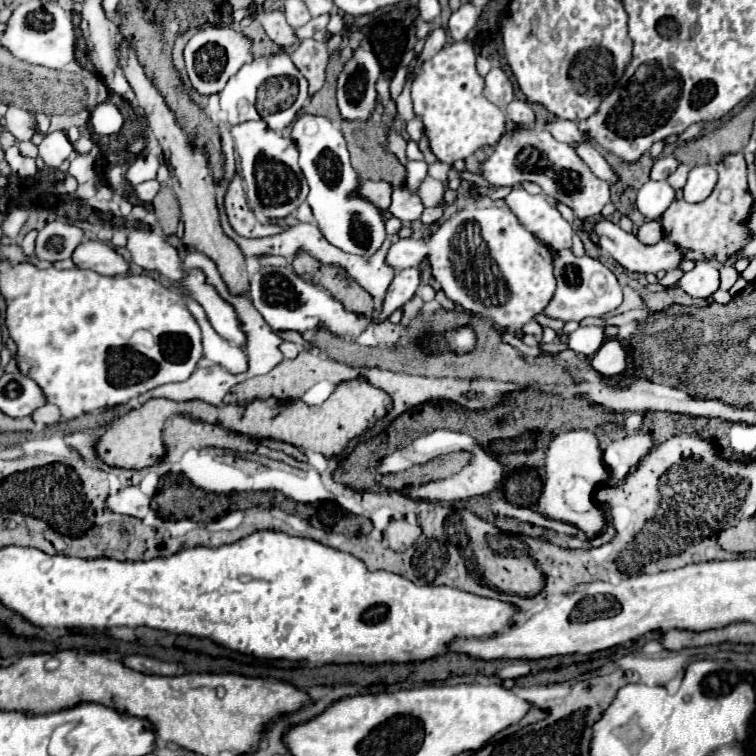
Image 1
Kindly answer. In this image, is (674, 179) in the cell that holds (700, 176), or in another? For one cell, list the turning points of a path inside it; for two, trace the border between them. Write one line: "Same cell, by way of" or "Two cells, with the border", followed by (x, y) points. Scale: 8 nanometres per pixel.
Two cells, with the border (683, 190), (683, 187), (686, 185), (688, 179), (688, 174), (690, 173), (690, 168)

